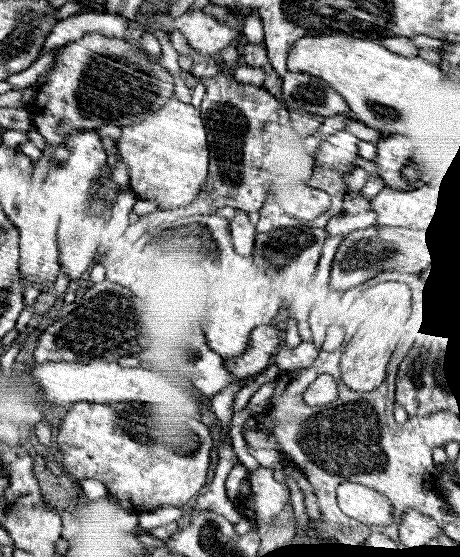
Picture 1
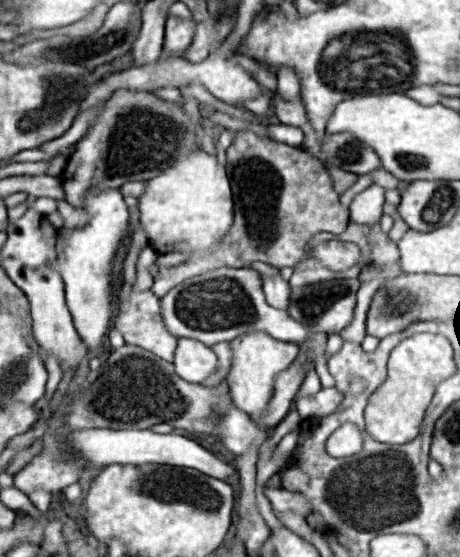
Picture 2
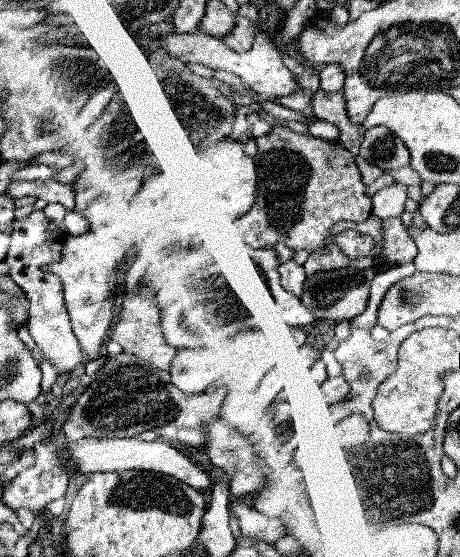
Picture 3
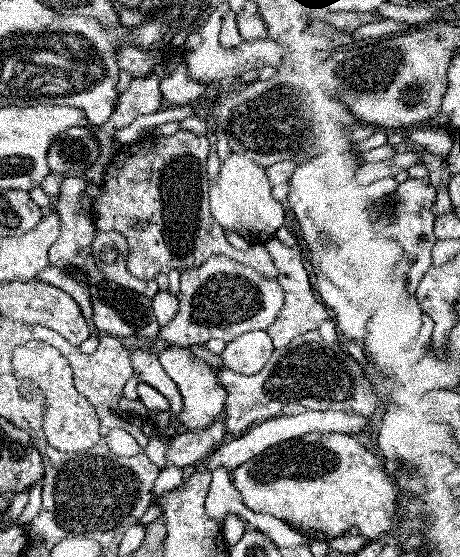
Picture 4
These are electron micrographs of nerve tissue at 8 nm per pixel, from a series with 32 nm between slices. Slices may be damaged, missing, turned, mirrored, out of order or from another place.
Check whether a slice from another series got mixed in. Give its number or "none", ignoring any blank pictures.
none

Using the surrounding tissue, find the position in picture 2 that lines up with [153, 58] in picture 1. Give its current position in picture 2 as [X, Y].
[173, 106]

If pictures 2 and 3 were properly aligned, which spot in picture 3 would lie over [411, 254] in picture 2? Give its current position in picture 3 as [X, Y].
[427, 253]

